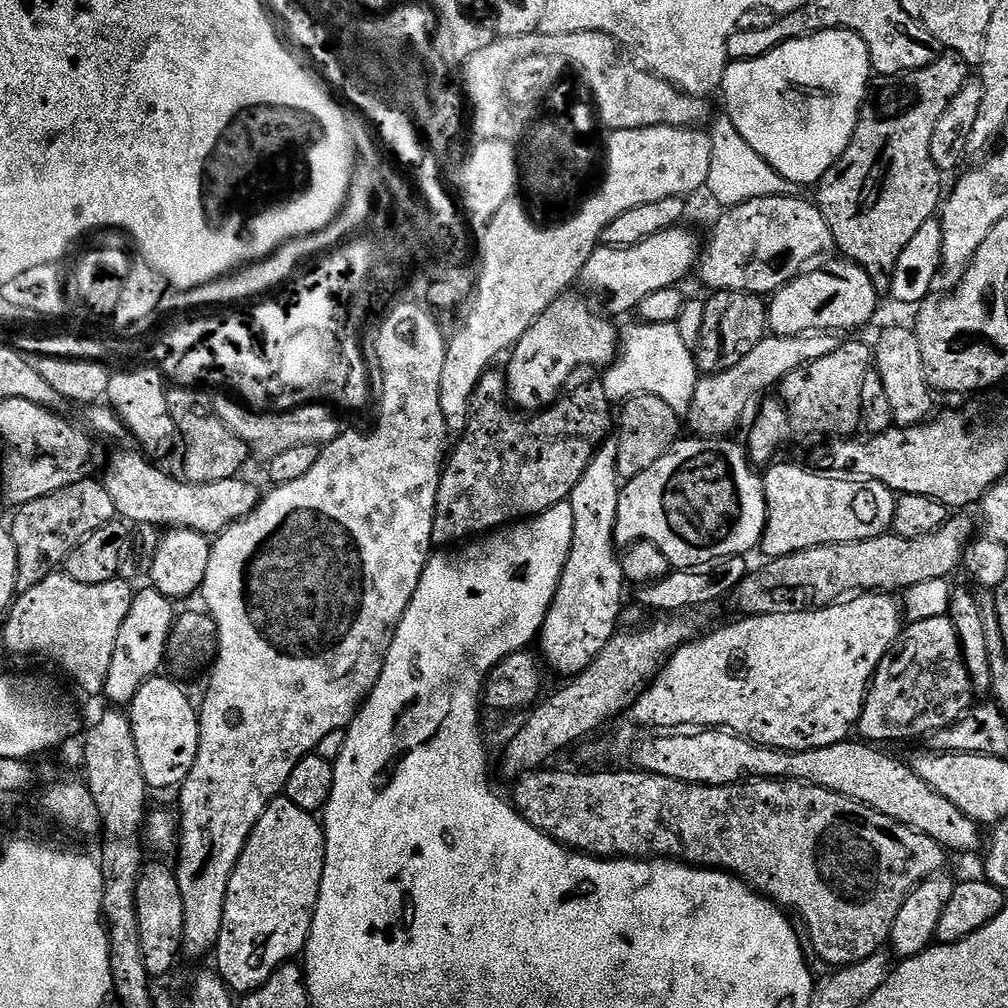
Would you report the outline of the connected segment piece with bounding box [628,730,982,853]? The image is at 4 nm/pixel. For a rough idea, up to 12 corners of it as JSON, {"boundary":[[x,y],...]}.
{"boundary":[[728,730],[644,734],[633,769],[687,784],[799,780],[952,852],[981,825],[868,742],[781,752]]}

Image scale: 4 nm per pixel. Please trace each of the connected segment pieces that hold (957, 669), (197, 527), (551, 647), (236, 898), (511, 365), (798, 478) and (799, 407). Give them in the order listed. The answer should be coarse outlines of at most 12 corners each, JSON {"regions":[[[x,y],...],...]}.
{"regions":[[[947,615],[913,620],[868,686],[858,732],[916,740],[973,707]],[[114,453],[102,475],[129,525],[215,538],[262,492],[245,478],[191,484]],[[601,443],[570,497],[570,554],[538,637],[578,676],[618,632],[618,450]],[[271,800],[230,874],[215,971],[254,991],[303,953],[321,821]],[[559,296],[507,357],[506,396],[531,414],[579,368],[617,357],[617,325]],[[773,463],[759,551],[891,529],[897,493]],[[844,342],[786,374],[788,419],[820,438],[862,424],[874,352]]]}

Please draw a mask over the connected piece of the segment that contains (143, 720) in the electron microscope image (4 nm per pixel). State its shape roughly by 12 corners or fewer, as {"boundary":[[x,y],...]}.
{"boundary":[[151,676],[130,719],[149,789],[179,789],[198,758],[197,705]]}

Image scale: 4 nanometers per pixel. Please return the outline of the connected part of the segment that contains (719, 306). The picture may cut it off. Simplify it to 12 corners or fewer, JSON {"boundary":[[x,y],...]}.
{"boundary":[[751,292],[704,300],[697,370],[738,366],[768,332]]}

